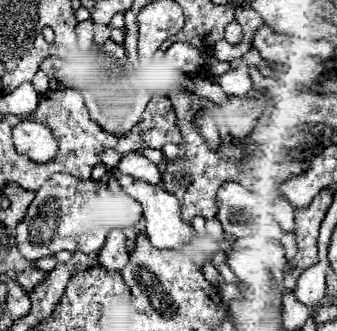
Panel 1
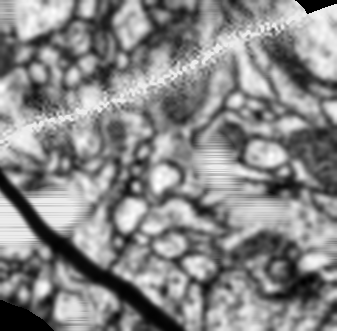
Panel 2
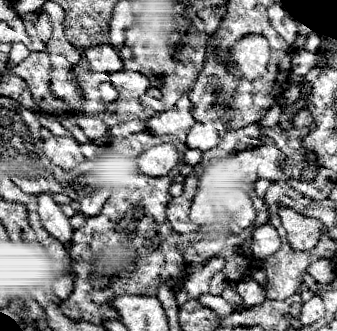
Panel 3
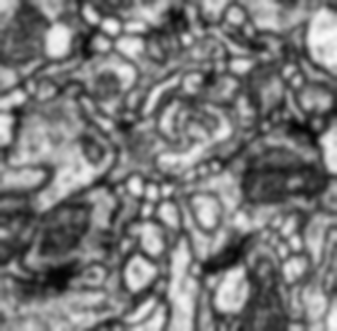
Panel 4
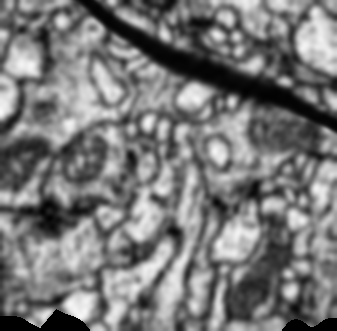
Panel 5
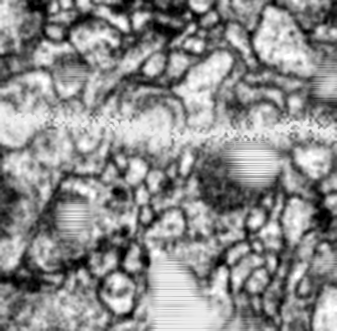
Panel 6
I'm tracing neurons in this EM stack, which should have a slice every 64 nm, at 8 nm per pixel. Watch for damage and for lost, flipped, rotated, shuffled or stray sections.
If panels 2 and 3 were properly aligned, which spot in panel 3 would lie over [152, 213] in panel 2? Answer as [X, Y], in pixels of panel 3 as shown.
[177, 130]

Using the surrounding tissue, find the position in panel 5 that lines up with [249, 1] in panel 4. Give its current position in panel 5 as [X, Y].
[240, 2]

